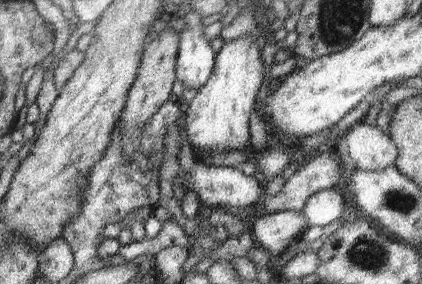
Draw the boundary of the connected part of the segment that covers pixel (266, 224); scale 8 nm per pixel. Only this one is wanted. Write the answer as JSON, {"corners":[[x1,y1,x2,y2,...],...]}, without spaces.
{"corners":[[284,210,257,216,251,224,251,232,260,247,266,249,272,257,279,257,296,243,302,231,309,226,308,218,301,211]]}

